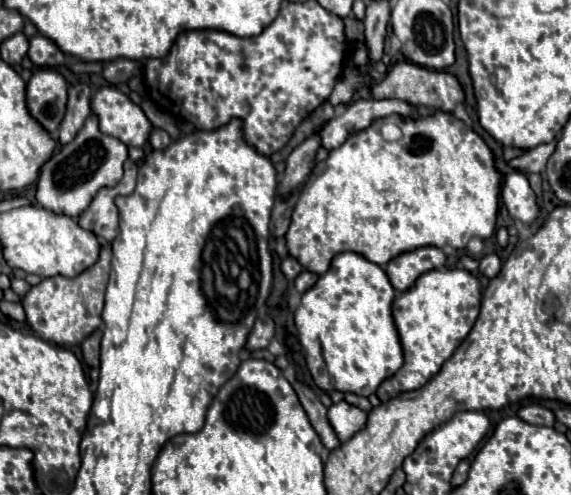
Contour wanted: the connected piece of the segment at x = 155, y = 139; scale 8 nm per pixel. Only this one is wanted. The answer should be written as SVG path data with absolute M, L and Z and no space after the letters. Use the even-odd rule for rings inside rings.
M152 128L148 142L154 144L154 150L162 150L162 148L166 148L170 144L170 136L168 136L168 132L164 132L160 128Z

